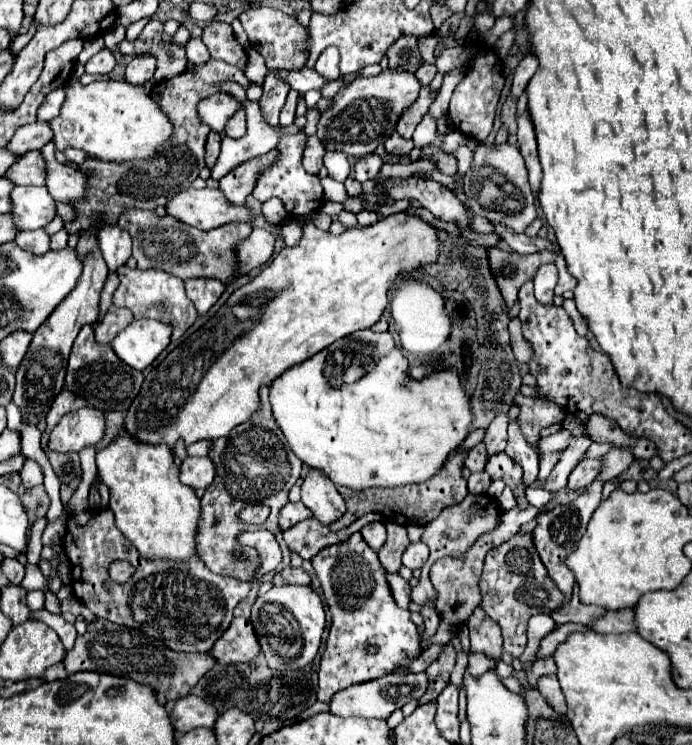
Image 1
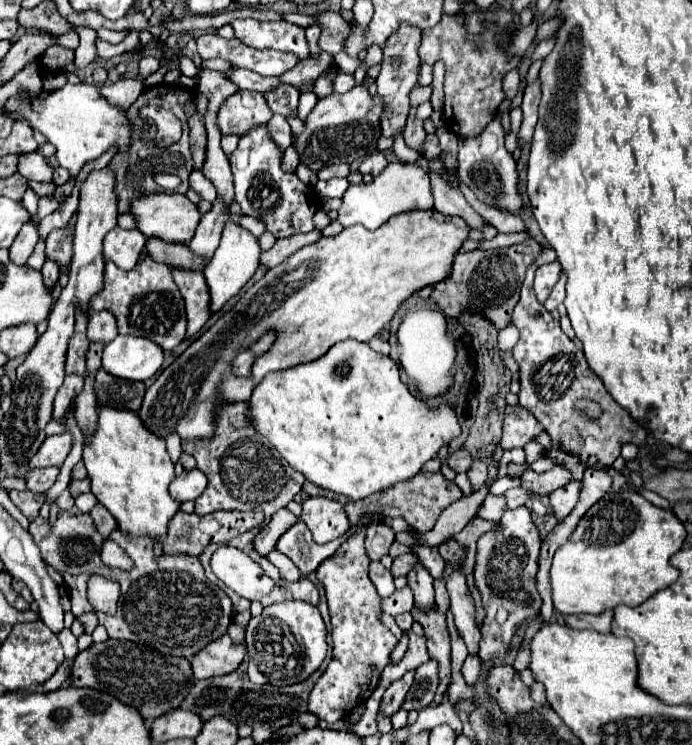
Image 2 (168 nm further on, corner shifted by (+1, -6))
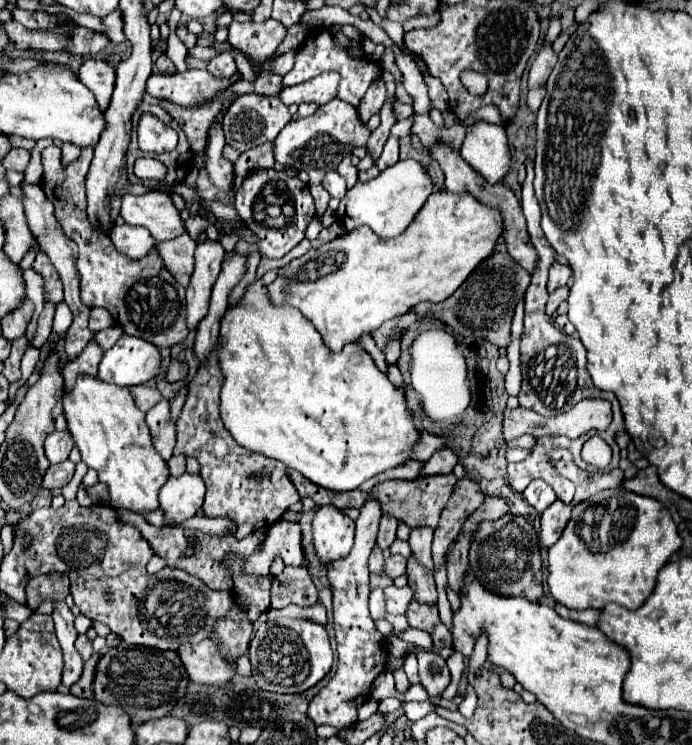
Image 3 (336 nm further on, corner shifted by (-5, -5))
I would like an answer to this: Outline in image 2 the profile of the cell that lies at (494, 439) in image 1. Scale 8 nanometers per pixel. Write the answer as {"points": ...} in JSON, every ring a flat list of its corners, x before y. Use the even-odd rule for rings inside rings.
{"points":[[474,462,474,464,470,466,470,470,468,470,468,478,470,478,470,488,472,488,472,492,480,490,482,484,486,482,486,478,488,478,488,468,486,468,486,464,484,464,484,462]]}

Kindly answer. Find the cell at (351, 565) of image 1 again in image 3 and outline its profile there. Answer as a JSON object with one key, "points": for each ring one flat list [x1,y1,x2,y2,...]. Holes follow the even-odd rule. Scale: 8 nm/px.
{"points":[[370,499,360,509,360,517,356,519,356,539,352,551,338,561,326,565,328,581,332,587,334,601,334,631,336,631,336,649,338,649,338,665,330,683,314,695,308,707,308,717,316,725,332,725,346,727,356,721,358,709,370,697,370,689,374,679,386,669,386,637,376,629,374,619,368,611,370,597,370,579,368,579,368,557,376,545,376,533,380,523,380,507,378,501]]}

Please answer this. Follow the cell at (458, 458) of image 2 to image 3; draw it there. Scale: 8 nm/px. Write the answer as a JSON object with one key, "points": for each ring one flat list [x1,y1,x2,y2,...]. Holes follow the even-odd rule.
{"points":[[442,449,426,461,422,473,424,475,446,475,446,473,452,473,456,463,458,463,458,455,452,449]]}

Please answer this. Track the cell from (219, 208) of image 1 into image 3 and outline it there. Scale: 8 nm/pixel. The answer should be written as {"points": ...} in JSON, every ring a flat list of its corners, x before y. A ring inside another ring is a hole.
{"points":[[164,191,124,195,120,215,128,225,146,227,158,243,176,239,182,233,186,233,180,211,172,203,172,197]]}

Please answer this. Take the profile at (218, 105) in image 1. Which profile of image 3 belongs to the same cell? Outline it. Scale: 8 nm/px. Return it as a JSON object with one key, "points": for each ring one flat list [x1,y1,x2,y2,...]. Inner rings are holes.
{"points":[[246,93,242,97,238,97,228,111,224,113,224,135,226,135,226,143,232,145,238,151,246,151,254,145,266,143,276,139,276,135,280,133,280,129,292,121,292,115,288,111,288,107,280,101,280,97,270,97,270,95,256,95,256,93]]}

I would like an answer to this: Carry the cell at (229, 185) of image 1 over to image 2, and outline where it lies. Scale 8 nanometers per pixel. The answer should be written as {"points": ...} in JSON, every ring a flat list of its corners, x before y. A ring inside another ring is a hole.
{"points":[[216,200,212,210,206,216,202,216,202,220,198,224,198,230,196,230,194,238,192,238,192,242,188,244,190,252,194,256,200,256,208,264,212,260,212,256,214,256,214,250,218,248,224,222,228,218,230,218,230,214,224,212,224,208,220,206,220,200]]}

